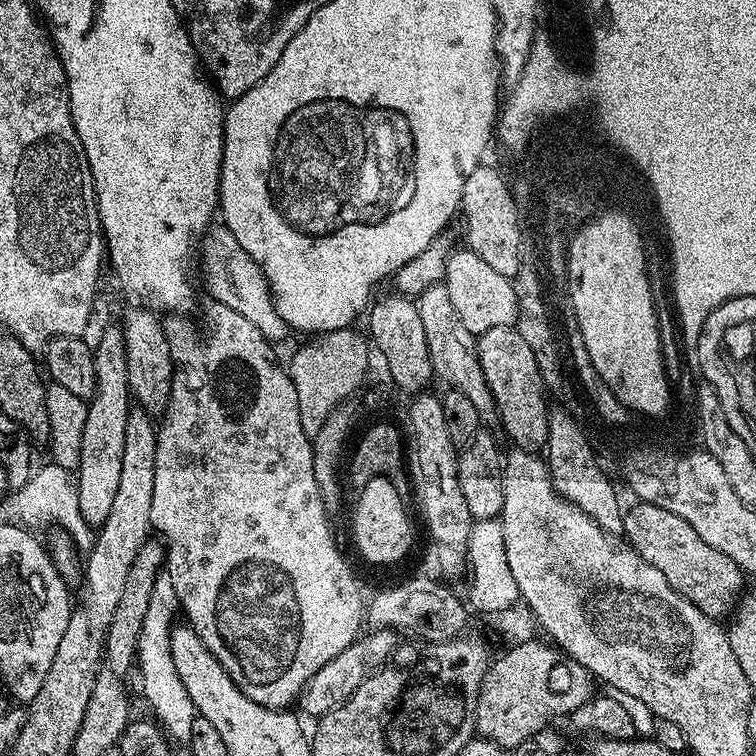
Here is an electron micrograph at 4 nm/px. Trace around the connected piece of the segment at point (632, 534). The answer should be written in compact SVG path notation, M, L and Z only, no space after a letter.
M643 502L633 505L632 509L624 512L623 535L630 547L646 558L650 566L657 568L666 582L670 582L670 586L682 594L682 598L694 602L702 614L713 618L727 617L745 591L744 569L736 565L734 558L726 558L722 550L714 550L714 546L707 544L698 530L686 522L686 518L678 518L678 514L662 510L662 506Z

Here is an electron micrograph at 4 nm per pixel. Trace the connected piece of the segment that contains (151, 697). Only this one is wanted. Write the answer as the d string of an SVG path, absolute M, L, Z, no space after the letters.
M166 568L161 569L151 590L150 604L147 606L145 621L142 622L142 631L136 648L136 668L140 670L142 692L152 708L153 717L165 730L167 737L180 746L186 746L190 740L191 727L198 715L196 707L186 691L178 670L175 669L174 656L170 651L170 638L174 627L174 614L178 610L177 594L174 592L174 582Z

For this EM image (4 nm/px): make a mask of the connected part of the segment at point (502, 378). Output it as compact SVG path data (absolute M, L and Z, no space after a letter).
M494 326L494 330L486 330L476 341L478 362L482 366L482 374L486 374L486 382L490 386L490 394L496 403L496 414L500 426L513 440L520 450L536 450L548 438L548 414L550 405L544 397L546 387L540 377L538 362L534 351L513 326Z

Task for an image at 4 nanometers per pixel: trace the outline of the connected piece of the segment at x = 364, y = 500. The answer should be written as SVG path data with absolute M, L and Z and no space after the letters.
M384 476L366 482L359 492L352 512L352 536L357 550L372 564L398 563L412 548L412 520L404 505L405 497Z

